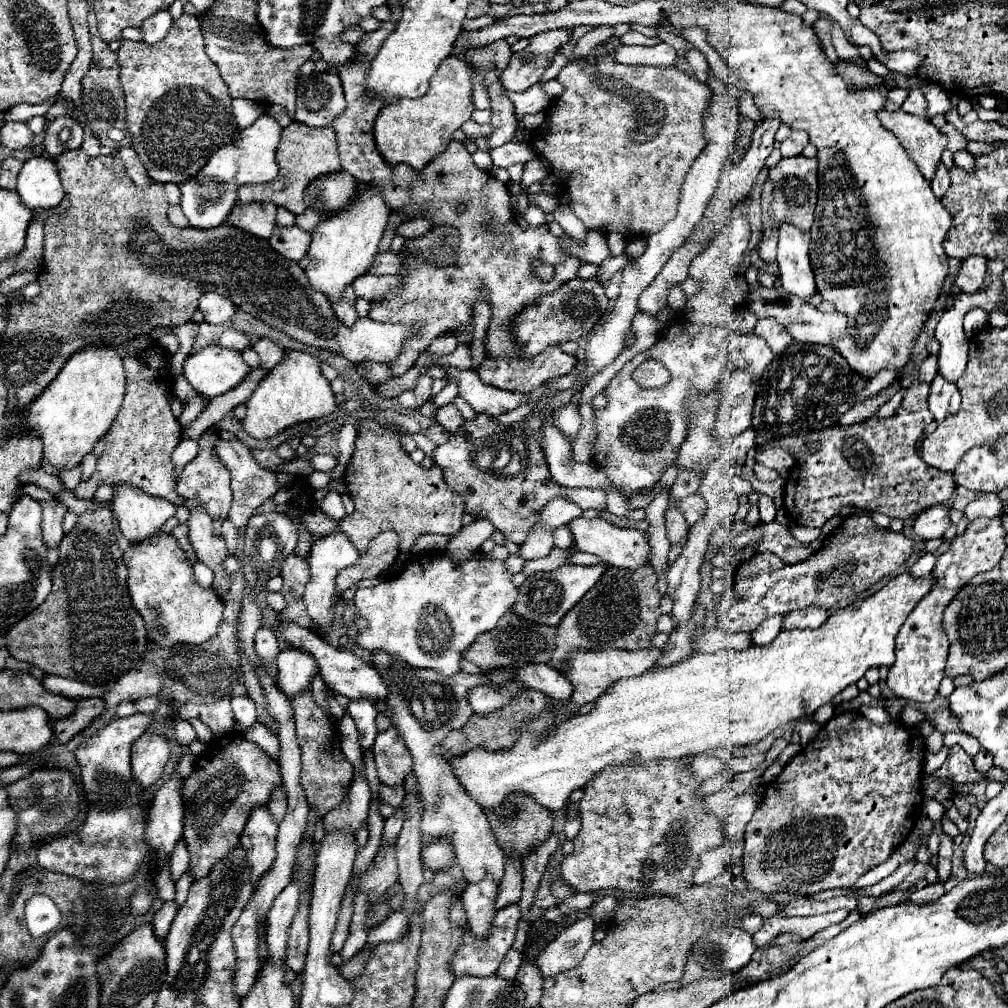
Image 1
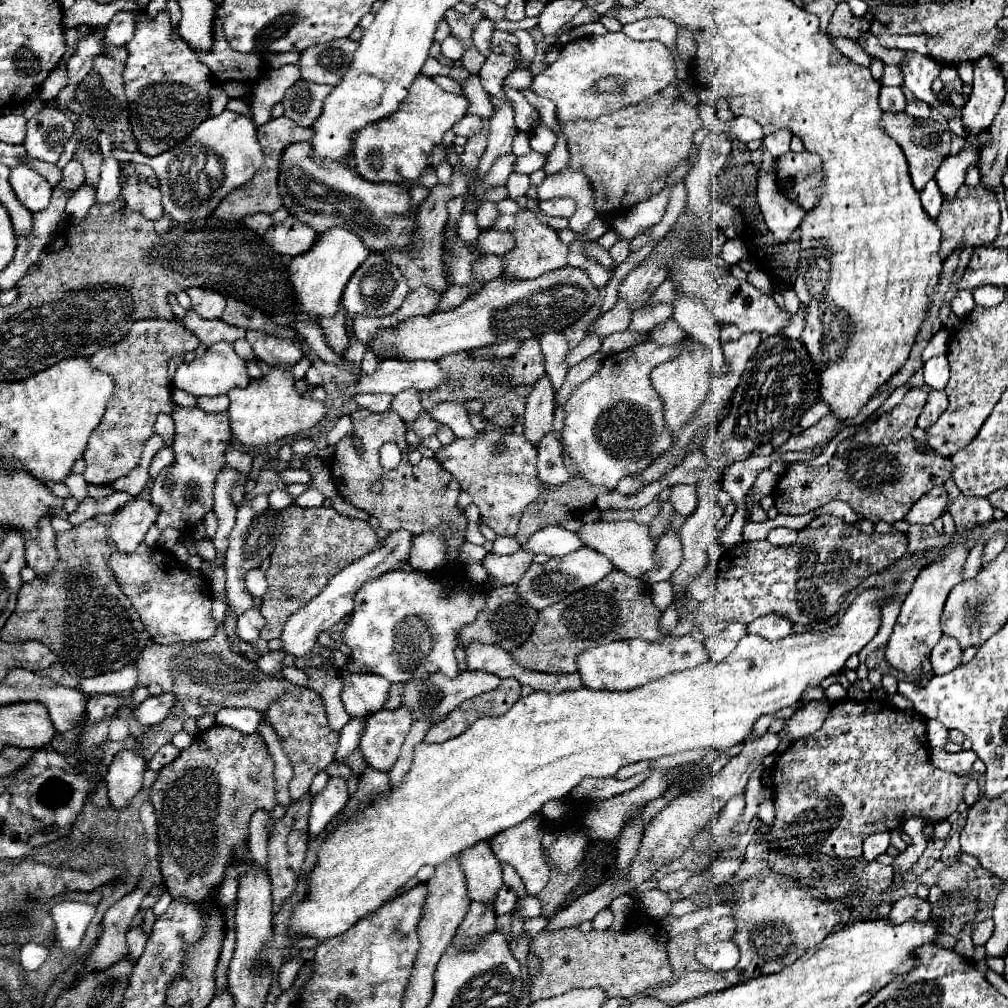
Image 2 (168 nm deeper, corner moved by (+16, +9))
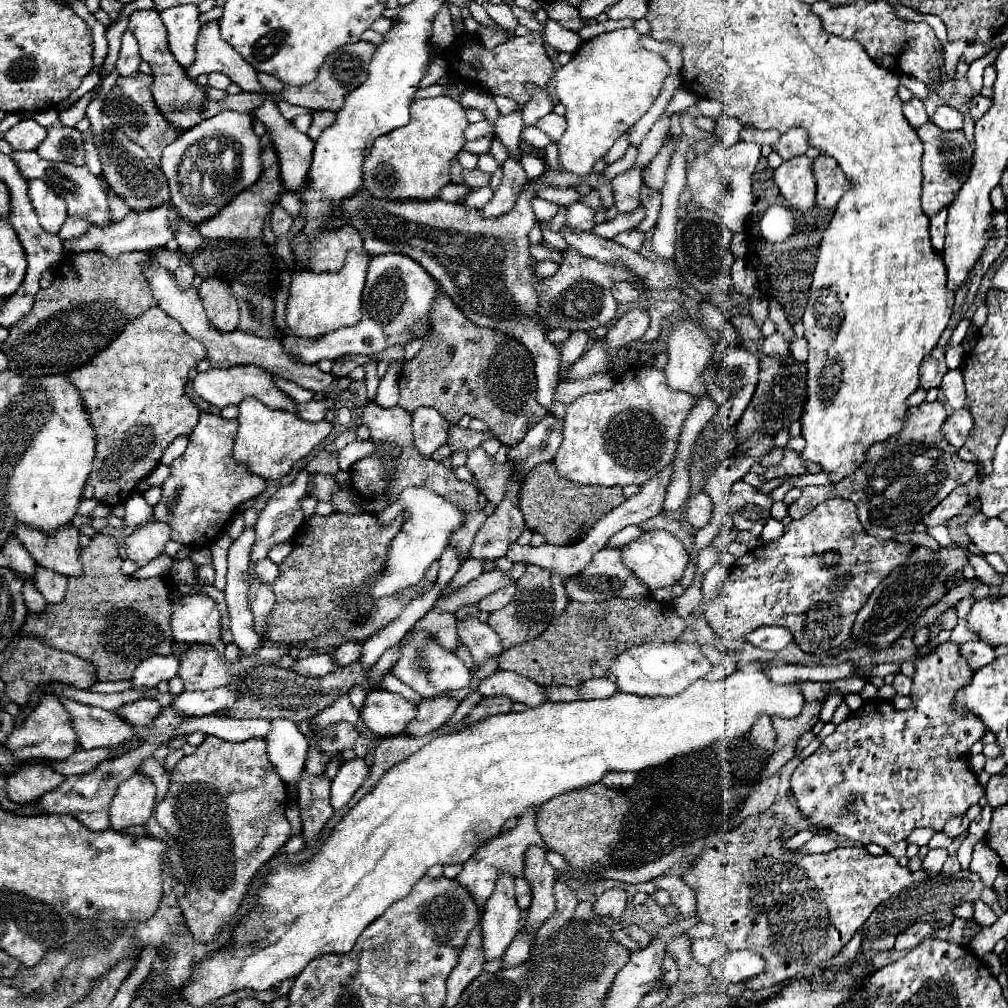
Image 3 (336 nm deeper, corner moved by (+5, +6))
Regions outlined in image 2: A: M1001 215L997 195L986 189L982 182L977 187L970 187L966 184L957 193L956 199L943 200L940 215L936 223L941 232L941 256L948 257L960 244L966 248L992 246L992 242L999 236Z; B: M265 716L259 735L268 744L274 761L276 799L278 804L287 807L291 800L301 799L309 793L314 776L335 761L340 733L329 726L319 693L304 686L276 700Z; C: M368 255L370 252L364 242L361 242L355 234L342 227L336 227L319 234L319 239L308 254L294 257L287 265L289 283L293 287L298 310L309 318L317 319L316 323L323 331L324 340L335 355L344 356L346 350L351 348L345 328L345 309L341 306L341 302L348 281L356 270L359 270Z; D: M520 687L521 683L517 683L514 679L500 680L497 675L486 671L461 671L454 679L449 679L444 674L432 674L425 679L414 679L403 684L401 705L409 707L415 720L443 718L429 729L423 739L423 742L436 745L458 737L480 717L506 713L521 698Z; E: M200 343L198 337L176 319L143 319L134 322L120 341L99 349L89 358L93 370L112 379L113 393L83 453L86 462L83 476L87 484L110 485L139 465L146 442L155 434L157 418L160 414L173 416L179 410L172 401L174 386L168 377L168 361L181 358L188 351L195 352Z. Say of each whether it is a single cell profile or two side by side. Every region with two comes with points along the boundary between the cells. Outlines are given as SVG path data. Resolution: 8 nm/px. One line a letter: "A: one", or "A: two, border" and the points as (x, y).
A: one
B: two, border (266, 718), (279, 737), (283, 753), (292, 767), (293, 774), (288, 783), (291, 799)
C: two, border (341, 306), (332, 316), (323, 316), (317, 320)
D: two, border (501, 680), (496, 688), (467, 698), (443, 718)
E: one

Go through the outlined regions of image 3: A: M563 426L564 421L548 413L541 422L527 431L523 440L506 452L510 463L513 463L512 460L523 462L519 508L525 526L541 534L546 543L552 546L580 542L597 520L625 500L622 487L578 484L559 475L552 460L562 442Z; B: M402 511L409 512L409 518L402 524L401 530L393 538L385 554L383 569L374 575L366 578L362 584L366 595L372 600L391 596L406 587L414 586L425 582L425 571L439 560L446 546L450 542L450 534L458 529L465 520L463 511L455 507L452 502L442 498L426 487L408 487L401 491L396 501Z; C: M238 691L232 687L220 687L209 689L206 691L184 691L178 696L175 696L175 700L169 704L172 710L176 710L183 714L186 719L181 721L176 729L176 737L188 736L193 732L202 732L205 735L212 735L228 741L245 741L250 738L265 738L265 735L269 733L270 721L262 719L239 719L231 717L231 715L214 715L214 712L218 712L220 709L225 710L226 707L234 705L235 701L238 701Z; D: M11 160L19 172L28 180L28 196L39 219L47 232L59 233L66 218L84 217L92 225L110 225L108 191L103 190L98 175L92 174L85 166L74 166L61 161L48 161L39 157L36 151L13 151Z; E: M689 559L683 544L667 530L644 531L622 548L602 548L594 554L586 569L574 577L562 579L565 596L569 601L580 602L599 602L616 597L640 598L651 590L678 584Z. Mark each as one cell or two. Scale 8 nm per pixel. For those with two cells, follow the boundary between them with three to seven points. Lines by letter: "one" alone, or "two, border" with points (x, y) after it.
A: two, border (551, 462), (539, 462), (523, 476)
B: one
C: two, border (213, 715), (206, 714), (186, 717)
D: two, border (28, 180), (33, 178), (42, 179), (65, 202), (69, 215)
E: two, border (620, 548), (619, 555), (621, 561), (649, 591)

